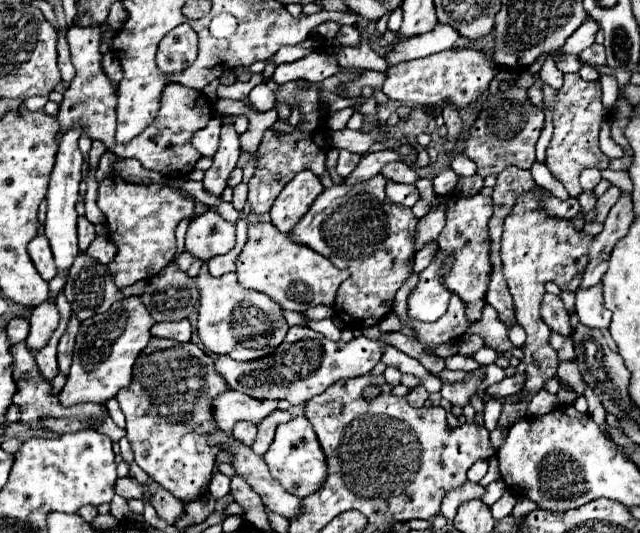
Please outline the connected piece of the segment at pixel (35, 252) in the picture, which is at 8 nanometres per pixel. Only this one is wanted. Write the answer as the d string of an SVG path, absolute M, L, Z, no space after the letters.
M38 234L36 240L28 244L28 254L44 280L52 280L52 276L56 276L56 264L52 260L52 250L48 248L48 238L44 234Z

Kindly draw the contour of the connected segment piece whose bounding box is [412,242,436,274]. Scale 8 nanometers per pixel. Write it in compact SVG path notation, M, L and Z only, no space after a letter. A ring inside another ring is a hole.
M436 242L426 244L420 252L416 252L414 256L414 274L420 274L424 268L428 268L428 264L434 260L434 252L436 252Z

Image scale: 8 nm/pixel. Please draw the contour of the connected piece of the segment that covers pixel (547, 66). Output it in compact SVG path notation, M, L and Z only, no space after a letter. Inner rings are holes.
M548 58L541 68L541 84L558 90L563 84L563 73L558 70L554 58Z

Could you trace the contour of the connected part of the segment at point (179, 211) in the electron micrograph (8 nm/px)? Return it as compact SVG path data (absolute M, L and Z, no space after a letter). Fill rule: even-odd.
M108 176L98 186L96 204L104 212L108 236L116 244L116 258L108 264L108 268L114 276L116 286L124 288L124 286L132 286L140 280L144 280L144 282L150 280L152 276L156 276L162 268L166 268L174 260L174 256L176 256L174 230L182 220L190 220L194 216L196 200L182 196L178 190L172 190L166 184L148 184L148 186L144 186L144 184L130 184L120 176Z

